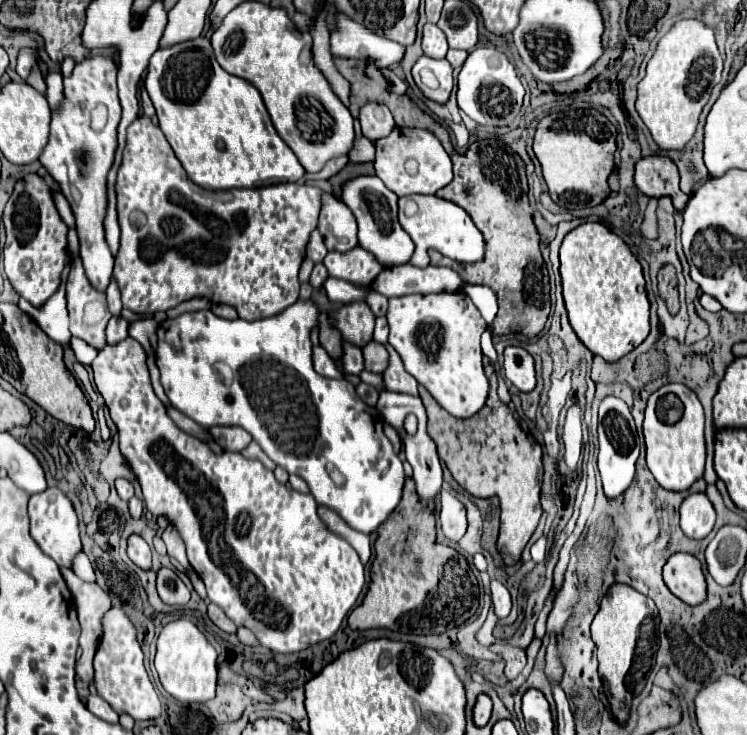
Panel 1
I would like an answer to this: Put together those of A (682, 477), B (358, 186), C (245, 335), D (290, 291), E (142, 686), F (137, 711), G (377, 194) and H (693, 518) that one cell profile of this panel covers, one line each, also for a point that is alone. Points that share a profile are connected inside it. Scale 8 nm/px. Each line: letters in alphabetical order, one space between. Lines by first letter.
A
B G
C
D
E F
H

